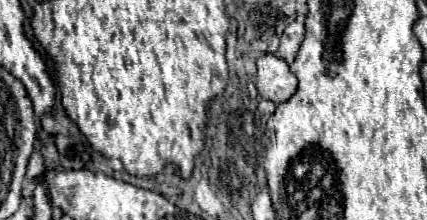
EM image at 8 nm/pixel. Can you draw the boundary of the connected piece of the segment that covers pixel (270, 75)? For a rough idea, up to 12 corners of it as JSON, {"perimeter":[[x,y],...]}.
{"perimeter":[[276,54],[258,58],[258,94],[276,104],[296,92],[296,76]]}

